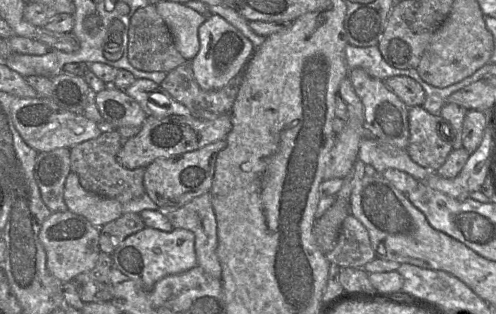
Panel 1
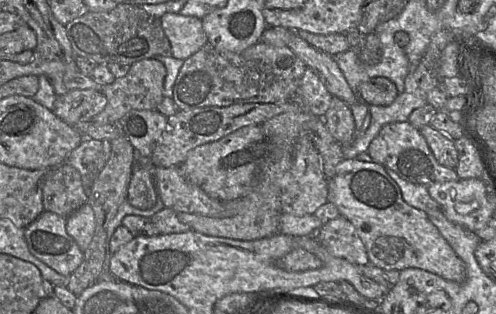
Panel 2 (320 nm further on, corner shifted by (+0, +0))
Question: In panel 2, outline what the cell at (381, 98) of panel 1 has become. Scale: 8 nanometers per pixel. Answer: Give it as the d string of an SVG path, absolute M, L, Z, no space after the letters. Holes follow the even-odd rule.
M408 121L389 123L382 127L372 140L367 152L373 162L388 166L402 179L414 184L429 186L436 182L458 181L455 169L438 163L420 131Z

